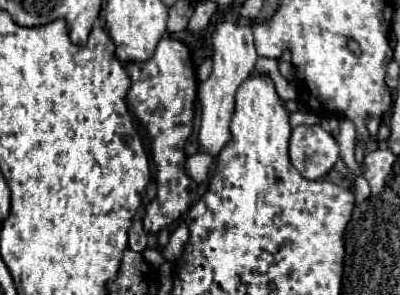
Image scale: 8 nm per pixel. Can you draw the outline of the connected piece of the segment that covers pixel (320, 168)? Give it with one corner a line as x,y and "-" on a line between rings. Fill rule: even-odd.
298,125
290,137
290,161
308,181
324,177
340,159
340,147
320,125

